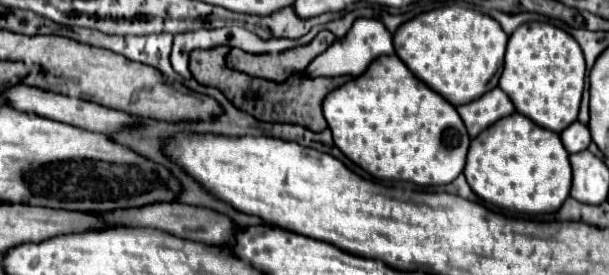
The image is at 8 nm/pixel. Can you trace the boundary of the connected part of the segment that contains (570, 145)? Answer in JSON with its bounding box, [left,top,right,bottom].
[561,120,591,154]

